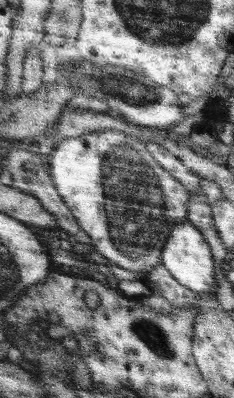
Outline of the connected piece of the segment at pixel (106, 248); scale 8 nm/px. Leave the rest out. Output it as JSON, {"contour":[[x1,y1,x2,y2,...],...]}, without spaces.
{"contour":[[104,129,66,138,56,143,49,165,57,193,74,215,78,226,92,239,94,249,126,271,142,276,155,269,160,264,160,254,163,254,172,230,188,218,190,192,187,187,148,153,146,142,124,131]]}

